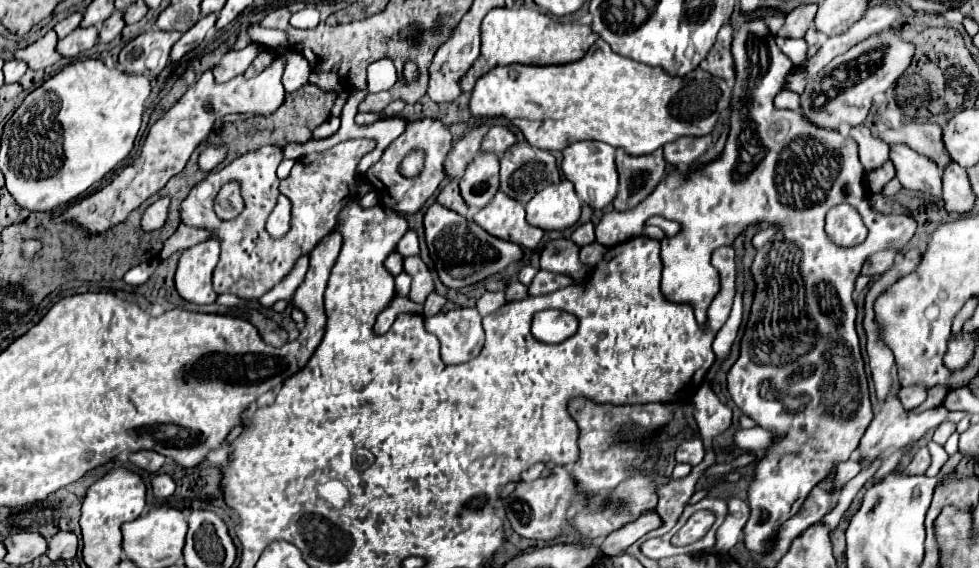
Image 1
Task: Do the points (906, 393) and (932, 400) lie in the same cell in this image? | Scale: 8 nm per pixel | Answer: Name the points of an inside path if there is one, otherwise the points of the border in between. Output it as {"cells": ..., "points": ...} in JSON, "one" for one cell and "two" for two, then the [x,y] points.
{"cells":"two","points":[[910,411],[914,408],[920,407],[920,405],[922,405],[926,401],[928,397],[929,388]]}

